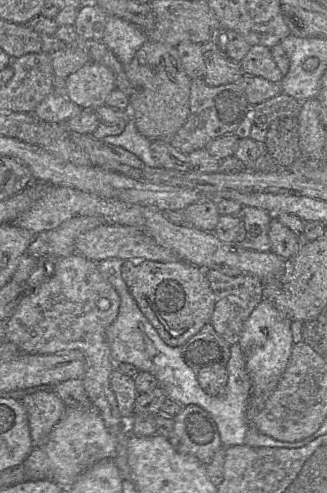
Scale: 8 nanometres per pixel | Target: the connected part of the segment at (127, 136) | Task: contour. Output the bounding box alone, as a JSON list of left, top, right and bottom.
[102,118,161,167]

